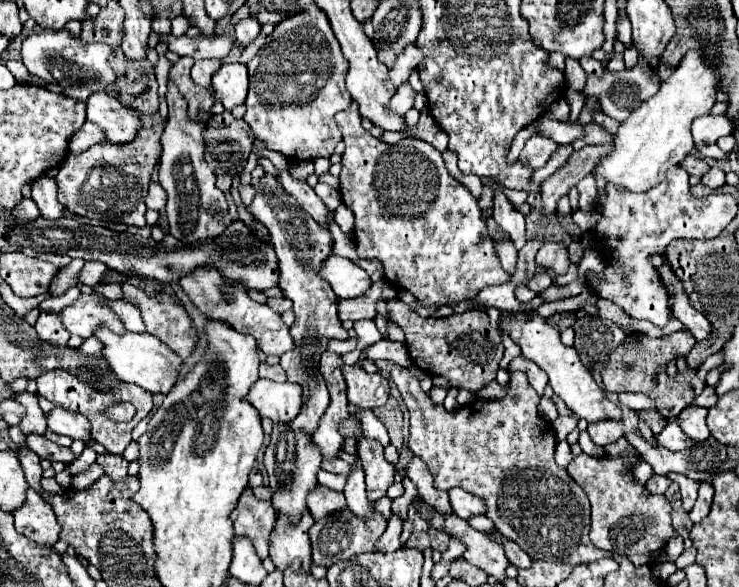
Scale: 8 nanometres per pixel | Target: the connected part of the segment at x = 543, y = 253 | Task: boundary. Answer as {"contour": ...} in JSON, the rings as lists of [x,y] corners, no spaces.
{"contour":[[[544,242],[536,256],[538,266],[550,266],[556,274],[566,274],[568,270],[568,250],[562,242]]]}

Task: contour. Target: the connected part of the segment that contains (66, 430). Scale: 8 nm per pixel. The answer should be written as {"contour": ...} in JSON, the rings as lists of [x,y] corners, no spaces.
{"contour":[[[54,406],[50,412],[46,412],[46,422],[48,428],[56,434],[70,436],[72,440],[90,440],[90,424],[82,414]]]}

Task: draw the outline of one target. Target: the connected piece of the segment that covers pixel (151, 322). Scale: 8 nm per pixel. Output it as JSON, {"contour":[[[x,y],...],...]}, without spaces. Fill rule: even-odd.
{"contour":[[[128,282],[122,284],[122,292],[124,292],[122,300],[134,304],[140,310],[142,320],[146,324],[146,332],[156,336],[160,342],[168,344],[168,348],[172,348],[180,358],[186,358],[192,352],[192,348],[196,344],[196,330],[192,328],[192,322],[190,322],[186,310],[170,294],[158,292],[156,298],[152,298],[150,294],[144,294],[144,290],[140,290],[140,288],[136,288],[136,286],[128,284]]]}

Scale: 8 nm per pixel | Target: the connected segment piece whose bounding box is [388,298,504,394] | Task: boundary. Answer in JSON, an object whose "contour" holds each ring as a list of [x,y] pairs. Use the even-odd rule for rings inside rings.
{"contour":[[[398,298],[388,300],[388,312],[392,320],[404,330],[410,360],[418,368],[446,378],[452,388],[464,388],[472,394],[496,378],[504,346],[500,342],[500,332],[488,324],[488,316],[484,312],[468,310],[450,318],[420,318]]]}

